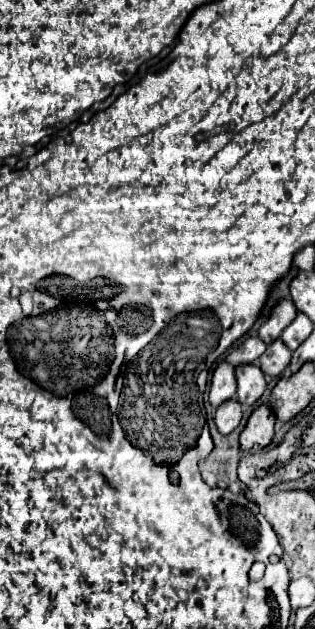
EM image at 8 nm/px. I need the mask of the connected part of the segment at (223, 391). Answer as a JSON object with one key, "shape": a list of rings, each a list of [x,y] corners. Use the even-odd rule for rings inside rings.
{"shape":[[[221,362],[211,378],[211,390],[209,390],[209,402],[213,408],[221,406],[223,402],[231,400],[235,396],[237,384],[235,384],[235,368],[227,366],[227,362]]]}

